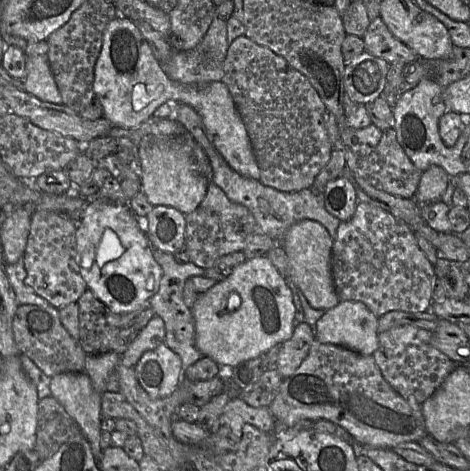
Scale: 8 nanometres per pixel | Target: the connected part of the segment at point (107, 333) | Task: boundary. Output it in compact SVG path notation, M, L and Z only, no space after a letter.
M87 289L77 301L79 307L79 343L87 355L112 351L121 328L122 314L111 311Z

